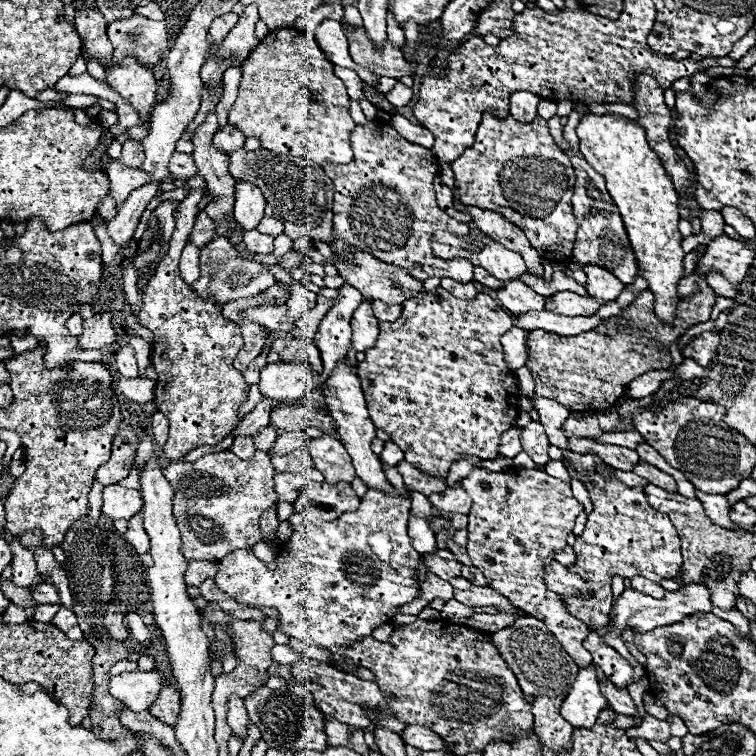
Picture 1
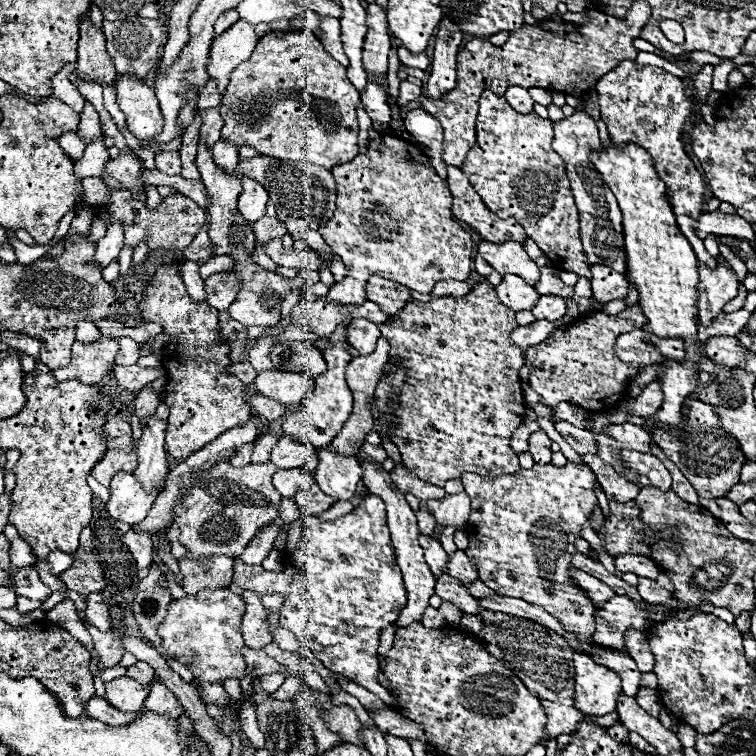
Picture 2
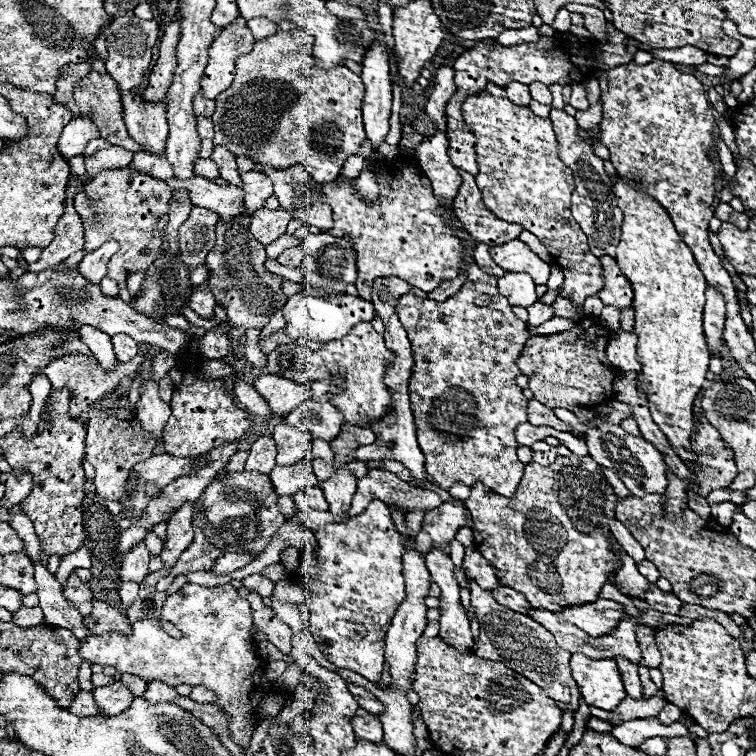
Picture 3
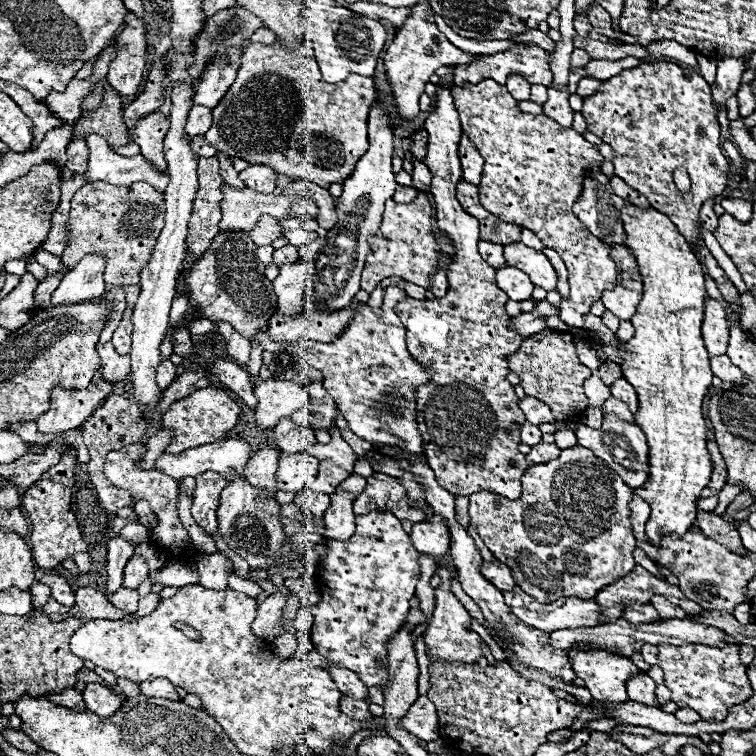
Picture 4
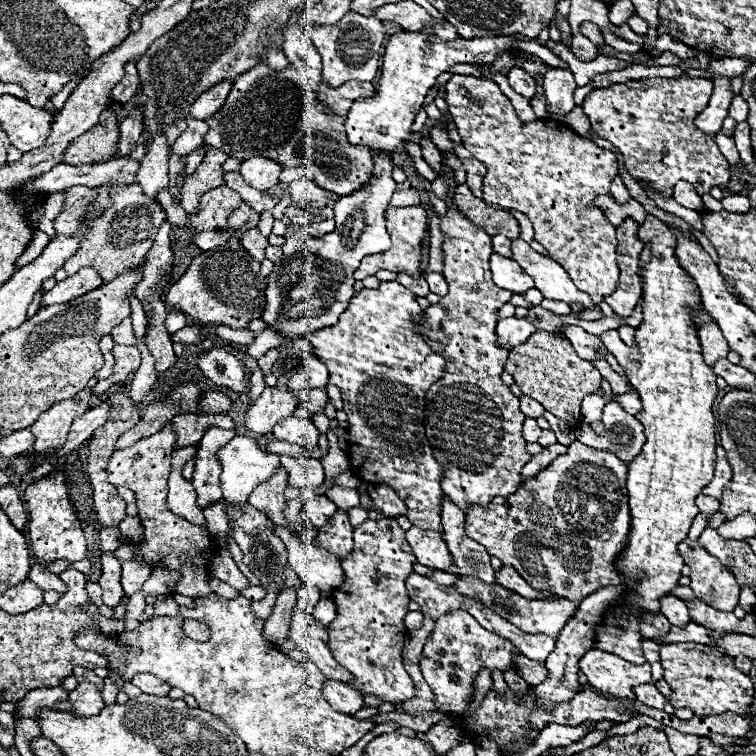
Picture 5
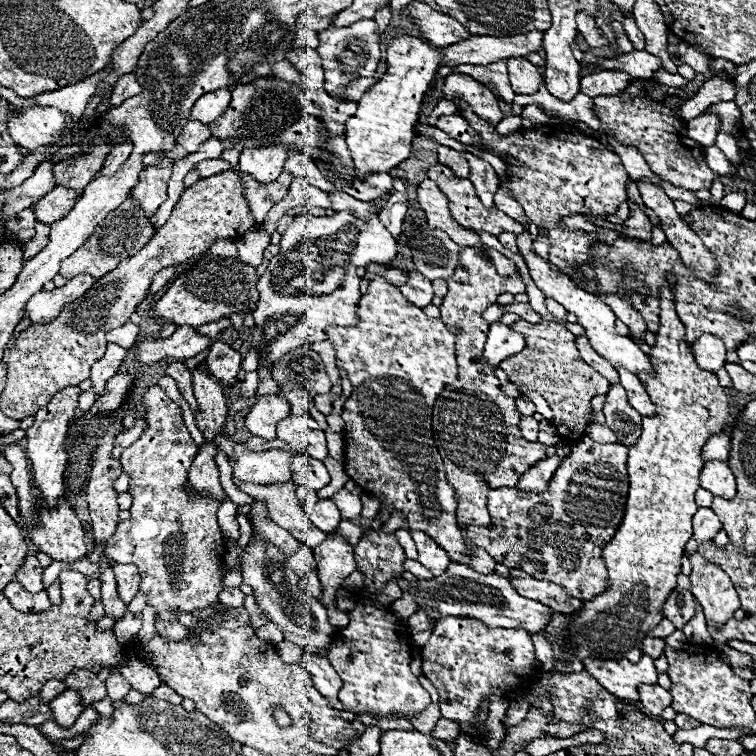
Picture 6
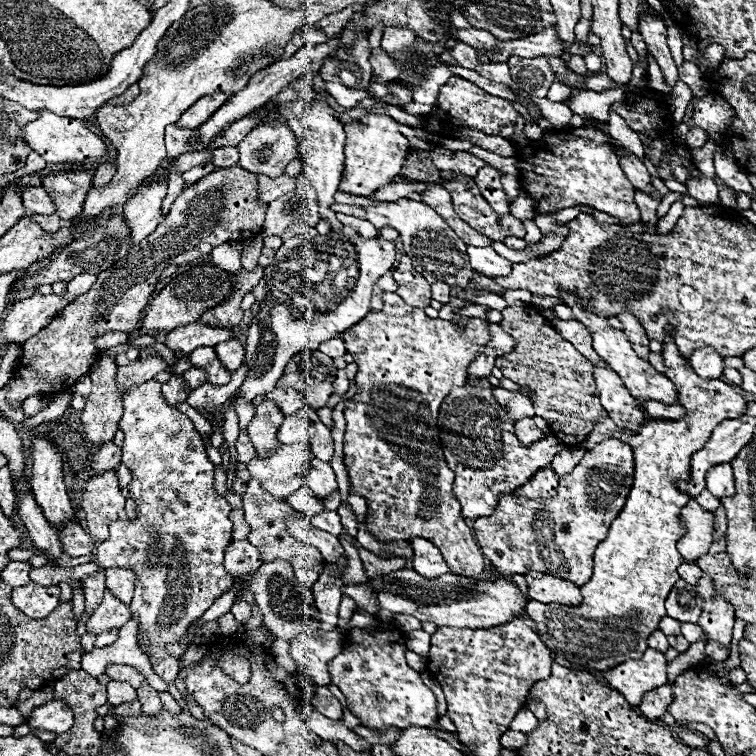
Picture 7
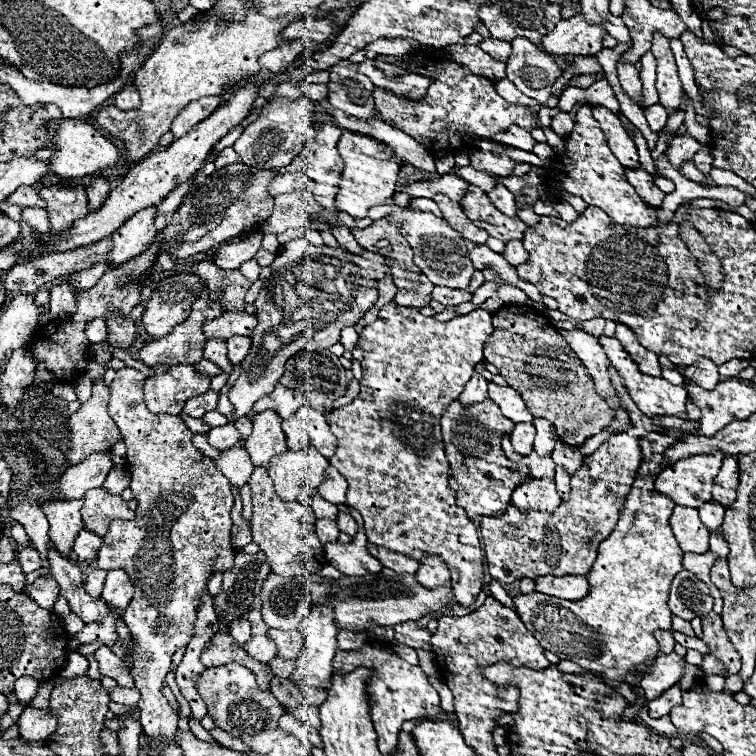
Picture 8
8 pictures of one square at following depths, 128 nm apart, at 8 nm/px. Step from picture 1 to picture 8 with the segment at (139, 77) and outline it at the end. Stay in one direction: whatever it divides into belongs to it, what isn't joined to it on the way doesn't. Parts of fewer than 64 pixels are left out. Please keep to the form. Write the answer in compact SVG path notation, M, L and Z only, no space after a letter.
M154 206L136 212L130 216L114 234L112 234L112 250L108 254L110 266L116 268L142 252L148 250L148 246L154 240Z

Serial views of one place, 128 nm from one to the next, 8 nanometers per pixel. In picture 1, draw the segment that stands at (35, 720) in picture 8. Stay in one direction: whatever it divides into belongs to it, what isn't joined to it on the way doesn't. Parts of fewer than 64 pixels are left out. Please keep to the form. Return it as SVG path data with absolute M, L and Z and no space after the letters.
M124 672L110 678L110 694L132 712L148 710L148 706L158 698L160 688L166 684L162 672Z

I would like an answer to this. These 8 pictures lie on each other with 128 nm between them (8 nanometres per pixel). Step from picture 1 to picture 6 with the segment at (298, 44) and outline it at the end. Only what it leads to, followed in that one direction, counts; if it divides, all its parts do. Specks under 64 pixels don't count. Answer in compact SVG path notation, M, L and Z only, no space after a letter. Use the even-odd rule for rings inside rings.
M268 76L268 78L258 78L244 86L242 84L236 86L232 90L232 102L228 110L216 122L208 124L208 128L212 130L212 136L222 138L228 144L226 148L234 148L234 150L282 142L290 150L310 152L310 158L318 164L326 180L330 180L338 192L346 192L358 200L370 202L394 190L394 178L390 174L372 174L360 180L352 170L348 170L348 164L352 164L352 158L344 138L334 138L332 134L328 134L320 122L318 108L312 104L306 92L298 90L296 86L280 78ZM356 78L354 82L350 82L350 84L348 84L344 100L354 100L354 102L356 102L360 96L364 96L364 92L368 92L368 88L372 88L372 84L374 84L374 82L376 82L374 78L372 78L372 80Z

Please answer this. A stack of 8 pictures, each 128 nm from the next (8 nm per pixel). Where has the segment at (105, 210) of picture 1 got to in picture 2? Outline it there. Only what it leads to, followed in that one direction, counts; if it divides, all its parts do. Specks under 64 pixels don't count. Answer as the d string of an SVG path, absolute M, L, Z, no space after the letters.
M88 176L82 178L82 186L84 186L84 196L82 200L90 206L100 206L108 200L108 192L104 188L104 182L98 176Z

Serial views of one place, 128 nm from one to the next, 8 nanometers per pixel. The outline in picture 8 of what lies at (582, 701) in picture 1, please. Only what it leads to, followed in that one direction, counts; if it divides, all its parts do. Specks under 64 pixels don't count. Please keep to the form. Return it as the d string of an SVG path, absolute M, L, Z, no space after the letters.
M660 652L654 666L644 668L644 676L642 680L638 680L638 686L644 688L644 694L648 700L660 696L662 692L666 692L668 688L672 688L672 684L678 684L678 680L682 678L684 672L684 664L686 660L682 656L678 656L676 652L672 654L664 654Z

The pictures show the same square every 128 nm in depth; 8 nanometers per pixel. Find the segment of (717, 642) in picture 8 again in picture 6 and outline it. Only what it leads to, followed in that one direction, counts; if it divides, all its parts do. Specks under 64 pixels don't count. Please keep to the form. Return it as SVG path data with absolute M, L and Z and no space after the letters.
M698 552L690 556L690 562L692 562L692 574L690 574L692 588L690 590L702 607L708 626L720 628L740 608L738 594L730 578L726 576L726 572L710 564Z

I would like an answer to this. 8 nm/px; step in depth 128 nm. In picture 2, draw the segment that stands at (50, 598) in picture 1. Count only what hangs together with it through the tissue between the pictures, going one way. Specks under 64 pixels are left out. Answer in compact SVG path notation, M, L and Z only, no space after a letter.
M30 566L18 568L16 572L10 574L10 580L18 596L24 596L30 600L42 600L42 602L50 596L50 588L42 584L36 568L30 568Z

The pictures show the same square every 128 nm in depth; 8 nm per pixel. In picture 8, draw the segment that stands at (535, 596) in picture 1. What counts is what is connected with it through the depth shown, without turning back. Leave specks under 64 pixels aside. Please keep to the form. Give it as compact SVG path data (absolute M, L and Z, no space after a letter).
M610 364L610 380L616 388L622 404L632 412L632 426L626 432L618 432L610 436L592 456L584 458L582 468L572 474L572 494L564 500L554 514L548 512L520 512L512 504L502 516L484 516L480 520L482 546L486 550L488 570L494 580L516 582L520 578L536 578L536 576L566 576L566 574L582 574L586 576L596 560L596 550L602 540L614 530L616 520L620 518L620 510L624 506L624 494L636 478L640 468L642 450L640 438L650 432L666 432L666 428L656 426L644 416L634 400L628 396L624 388L624 380L616 374Z

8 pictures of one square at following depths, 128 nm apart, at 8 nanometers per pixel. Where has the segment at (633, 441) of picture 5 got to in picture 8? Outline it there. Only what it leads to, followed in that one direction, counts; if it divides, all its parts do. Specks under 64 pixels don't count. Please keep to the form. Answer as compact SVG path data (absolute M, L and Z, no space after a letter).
M556 328L564 340L570 344L570 348L578 354L578 358L582 360L582 364L590 370L590 376L594 378L594 384L596 384L596 390L598 394L612 406L622 406L620 404L620 398L616 396L612 384L610 384L610 378L608 378L608 358L604 354L604 350L600 348L600 342L598 338L586 334L584 330L578 330L578 328L572 328L572 330L564 330L564 328Z

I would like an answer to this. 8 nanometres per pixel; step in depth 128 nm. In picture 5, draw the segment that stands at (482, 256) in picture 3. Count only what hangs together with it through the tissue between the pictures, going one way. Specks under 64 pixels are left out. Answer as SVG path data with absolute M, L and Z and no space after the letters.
M502 234L498 236L492 236L492 246L494 246L494 252L500 252L502 256L512 256L510 252L510 240Z

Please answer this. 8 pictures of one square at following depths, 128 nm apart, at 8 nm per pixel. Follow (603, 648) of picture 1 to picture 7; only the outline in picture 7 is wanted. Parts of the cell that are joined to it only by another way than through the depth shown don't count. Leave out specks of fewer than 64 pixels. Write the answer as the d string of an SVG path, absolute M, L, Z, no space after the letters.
M666 684L666 686L660 686L652 692L648 692L642 700L642 704L638 706L638 710L642 712L642 716L646 716L648 720L658 720L668 704L674 700L674 694L672 694L672 684Z

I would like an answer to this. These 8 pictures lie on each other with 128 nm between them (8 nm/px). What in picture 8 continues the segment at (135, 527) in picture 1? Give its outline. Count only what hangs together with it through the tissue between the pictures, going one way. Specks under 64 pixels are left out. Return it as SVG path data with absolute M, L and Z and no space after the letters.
M110 570L106 576L106 584L102 590L102 600L112 606L124 610L126 604L130 604L134 594L134 586L130 584L130 578L124 570Z

